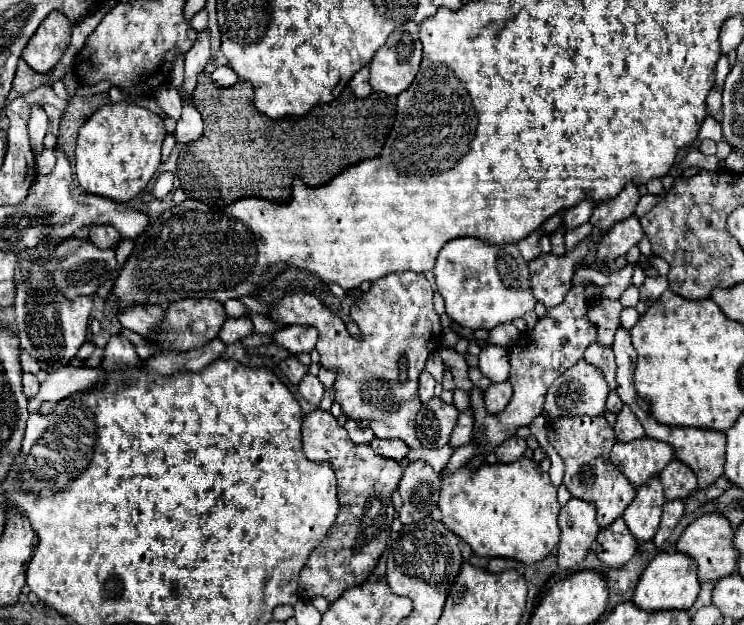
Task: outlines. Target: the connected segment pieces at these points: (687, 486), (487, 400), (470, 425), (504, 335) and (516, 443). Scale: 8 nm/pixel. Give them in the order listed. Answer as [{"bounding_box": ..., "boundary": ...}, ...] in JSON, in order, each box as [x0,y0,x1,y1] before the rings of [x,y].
[{"bounding_box":[660,458,698,500],"boundary":[[[676,458],[660,472],[660,482],[664,486],[666,500],[684,500],[698,488],[694,472]]]},{"bounding_box":[484,380,512,414],"boundary":[[[506,380],[506,382],[498,382],[498,384],[490,384],[488,390],[484,392],[484,404],[486,404],[486,410],[490,414],[500,414],[506,404],[510,402],[512,398],[512,384]]]},{"bounding_box":[450,408,474,448],"boundary":[[[466,408],[460,418],[458,418],[458,426],[456,426],[456,432],[452,432],[452,438],[450,438],[450,444],[454,448],[470,442],[472,438],[472,430],[474,430],[474,410],[472,408]]]},{"bounding_box":[488,322,520,348],"boundary":[[[504,322],[504,324],[498,324],[496,328],[490,330],[488,342],[508,348],[508,346],[512,346],[518,340],[518,336],[520,336],[520,330],[512,322]]]},{"bounding_box":[496,436,526,462],"boundary":[[[512,436],[510,440],[504,440],[496,448],[496,458],[498,462],[514,462],[524,454],[524,450],[526,450],[526,440]]]}]

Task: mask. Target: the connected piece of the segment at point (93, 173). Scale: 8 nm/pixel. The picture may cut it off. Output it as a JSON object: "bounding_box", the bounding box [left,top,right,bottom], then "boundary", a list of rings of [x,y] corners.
{"bounding_box":[74,102,164,202],"boundary":[[[126,102],[98,108],[78,132],[74,170],[80,186],[88,194],[98,194],[114,202],[132,200],[156,174],[162,160],[164,136],[162,118],[148,108]]]}

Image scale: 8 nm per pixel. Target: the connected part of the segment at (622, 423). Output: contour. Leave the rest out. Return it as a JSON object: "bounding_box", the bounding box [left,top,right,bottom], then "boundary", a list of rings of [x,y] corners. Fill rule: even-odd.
{"bounding_box":[614,406,644,442],"boundary":[[[622,406],[622,410],[616,414],[616,424],[614,424],[614,434],[620,442],[630,442],[636,438],[644,436],[644,428],[640,420],[634,416],[630,406]]]}

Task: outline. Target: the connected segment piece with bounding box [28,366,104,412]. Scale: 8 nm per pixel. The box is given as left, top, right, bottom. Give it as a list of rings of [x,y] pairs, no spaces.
[[[60,366],[56,372],[50,372],[42,382],[36,398],[28,400],[28,410],[38,412],[42,402],[58,402],[72,392],[82,392],[94,388],[104,382],[104,374],[98,368],[76,368],[76,366]]]

